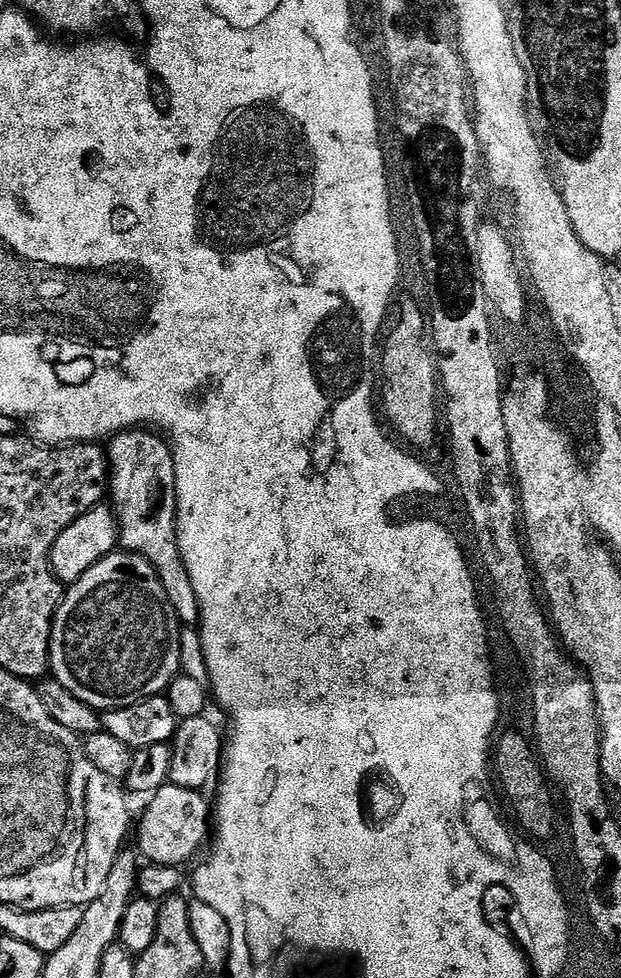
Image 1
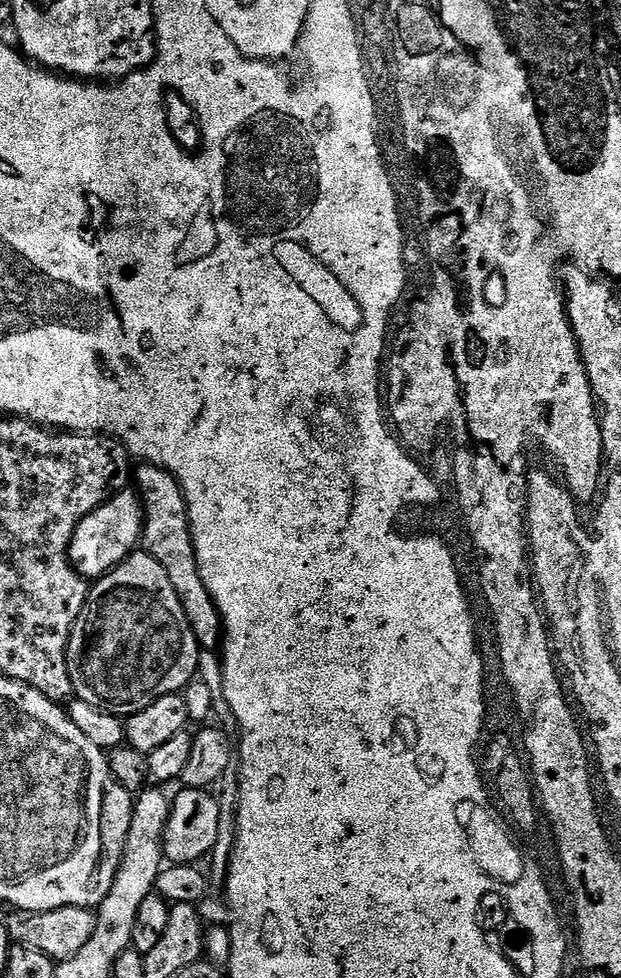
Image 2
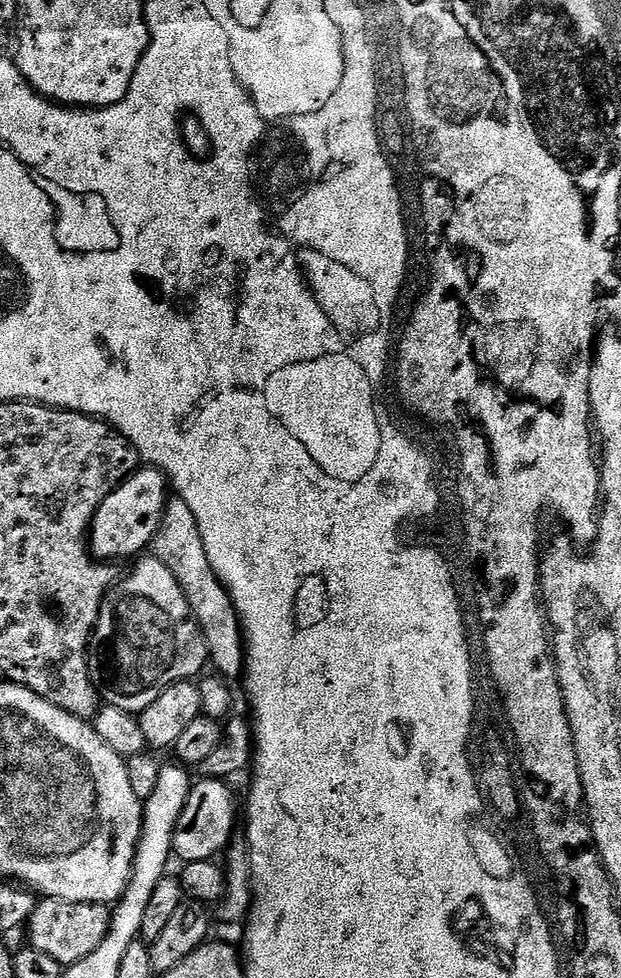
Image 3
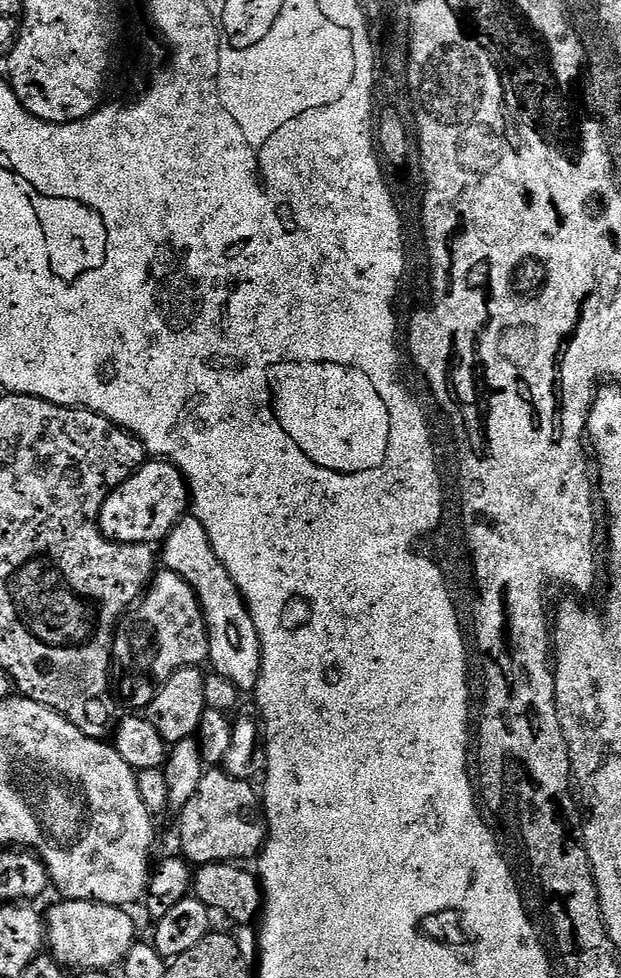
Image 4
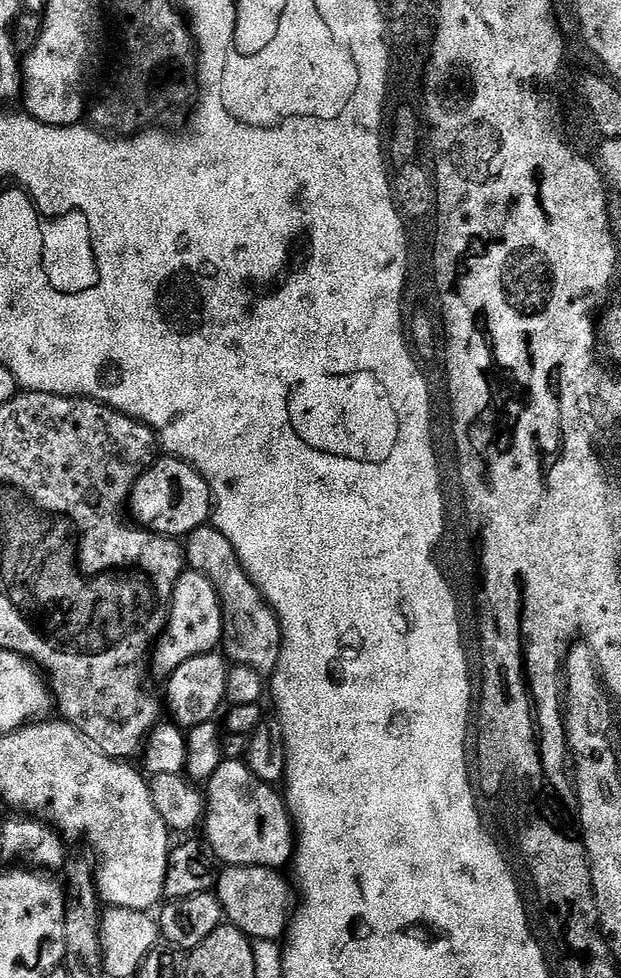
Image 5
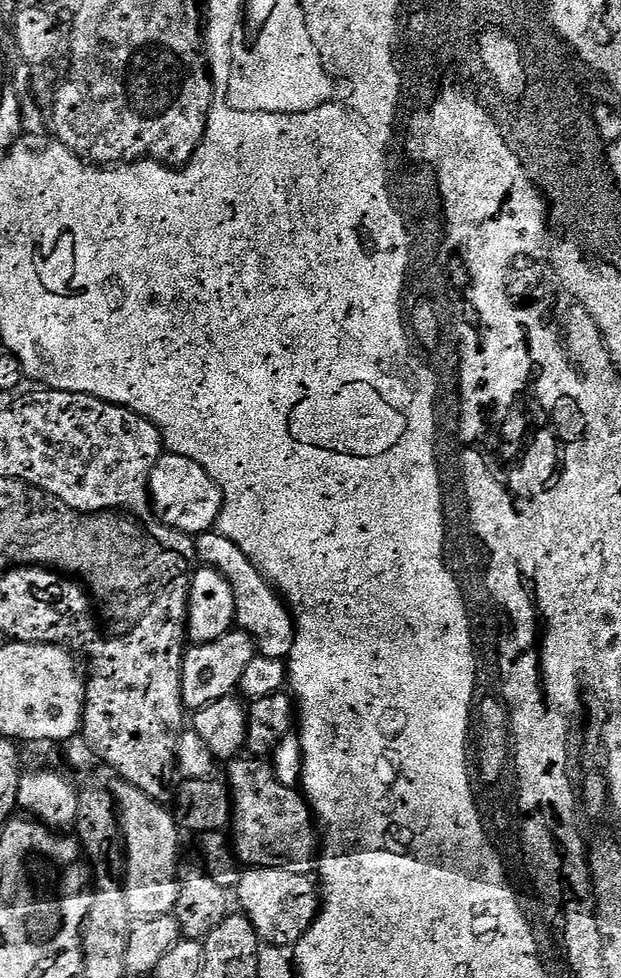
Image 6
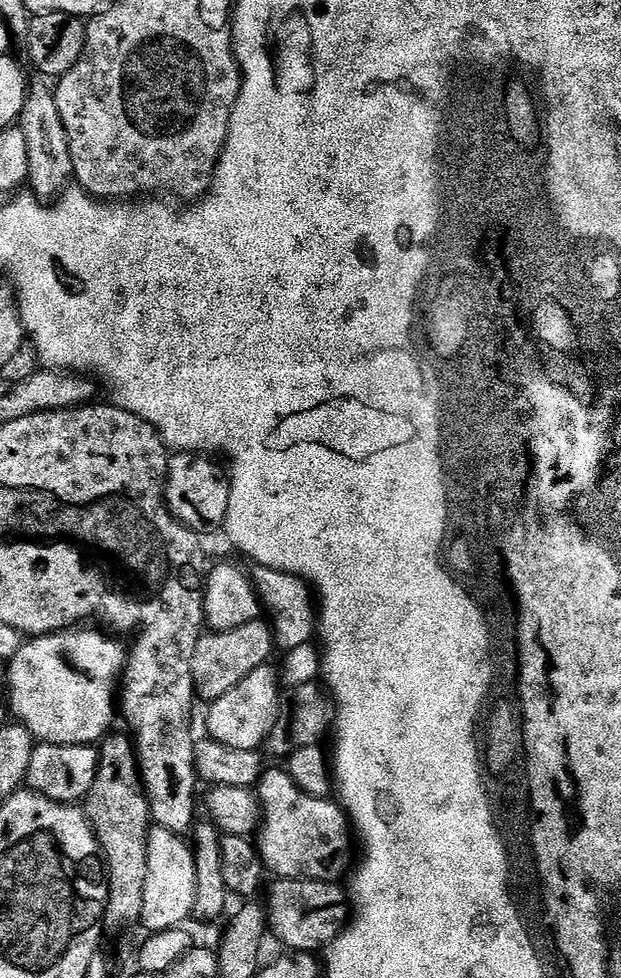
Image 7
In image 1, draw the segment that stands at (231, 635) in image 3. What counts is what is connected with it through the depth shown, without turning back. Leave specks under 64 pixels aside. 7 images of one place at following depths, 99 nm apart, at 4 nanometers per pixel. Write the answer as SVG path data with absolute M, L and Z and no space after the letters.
M125 430L111 437L106 451L110 469L110 504L120 523L119 547L146 558L146 562L154 566L168 595L168 606L175 610L181 625L199 625L198 594L194 594L194 586L190 586L190 574L178 550L176 471L171 443L152 430Z

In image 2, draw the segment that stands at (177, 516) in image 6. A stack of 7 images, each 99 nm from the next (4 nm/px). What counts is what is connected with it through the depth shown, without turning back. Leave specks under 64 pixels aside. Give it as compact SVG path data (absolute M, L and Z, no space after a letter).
M132 490L118 492L102 506L98 506L74 530L68 547L68 561L72 569L89 582L95 582L114 570L133 552L137 551L144 534L144 505Z

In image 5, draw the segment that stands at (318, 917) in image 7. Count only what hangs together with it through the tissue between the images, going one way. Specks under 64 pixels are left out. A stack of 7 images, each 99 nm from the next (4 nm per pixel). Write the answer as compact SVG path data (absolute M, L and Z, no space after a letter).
M262 866L221 867L214 895L224 911L224 920L242 930L249 940L283 941L294 915L294 888L287 875Z

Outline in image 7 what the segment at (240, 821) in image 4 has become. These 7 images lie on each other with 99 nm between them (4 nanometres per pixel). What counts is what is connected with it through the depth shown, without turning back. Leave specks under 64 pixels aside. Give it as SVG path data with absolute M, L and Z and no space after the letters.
M269 767L258 781L258 799L262 809L258 847L265 869L273 877L281 880L339 881L341 879L339 876L348 868L348 851L351 850L352 844L354 848L354 840L350 835L350 821L344 809L339 803L332 801L331 804L331 799L319 800L303 792L283 767L271 768Z

